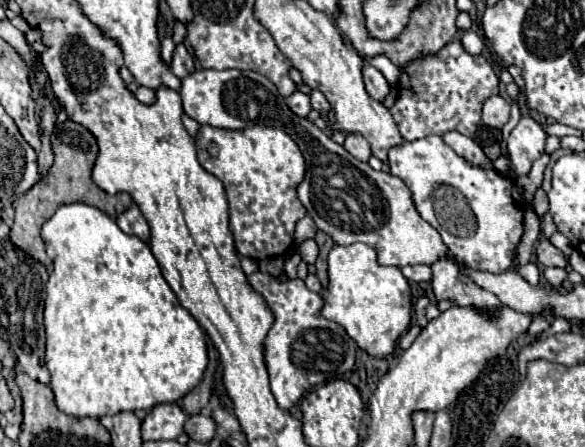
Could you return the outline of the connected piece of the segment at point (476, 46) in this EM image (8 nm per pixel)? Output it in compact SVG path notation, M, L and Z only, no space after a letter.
M468 30L471 32L465 32L461 38L461 43L472 55L481 54L485 44L483 38L476 32Z

